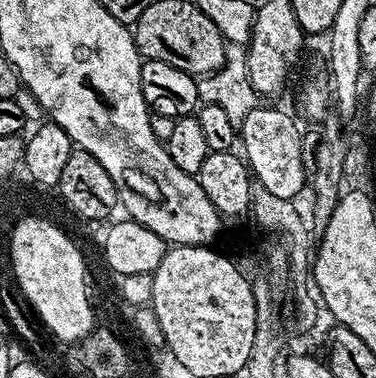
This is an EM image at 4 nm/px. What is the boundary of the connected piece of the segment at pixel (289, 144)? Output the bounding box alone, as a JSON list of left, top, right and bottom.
[242,105,305,200]

